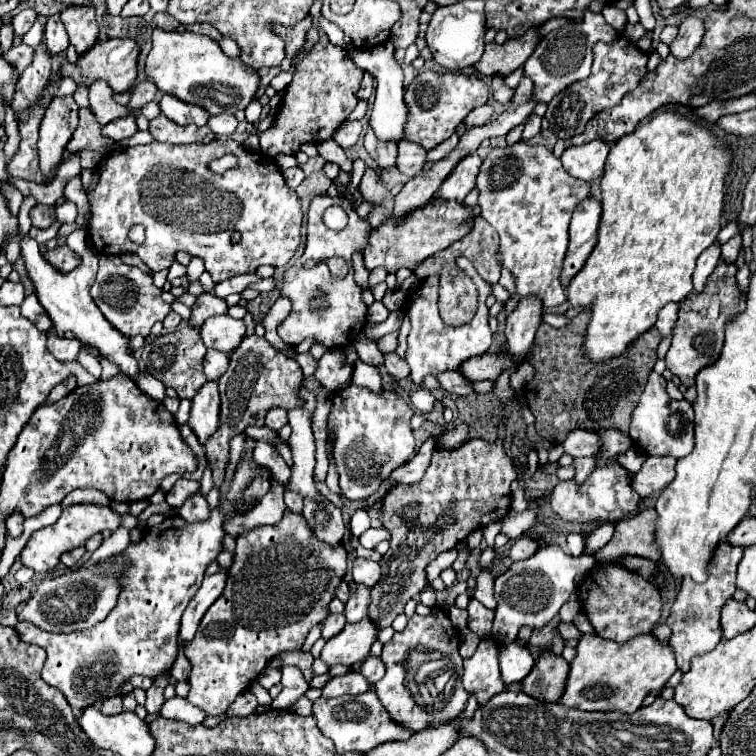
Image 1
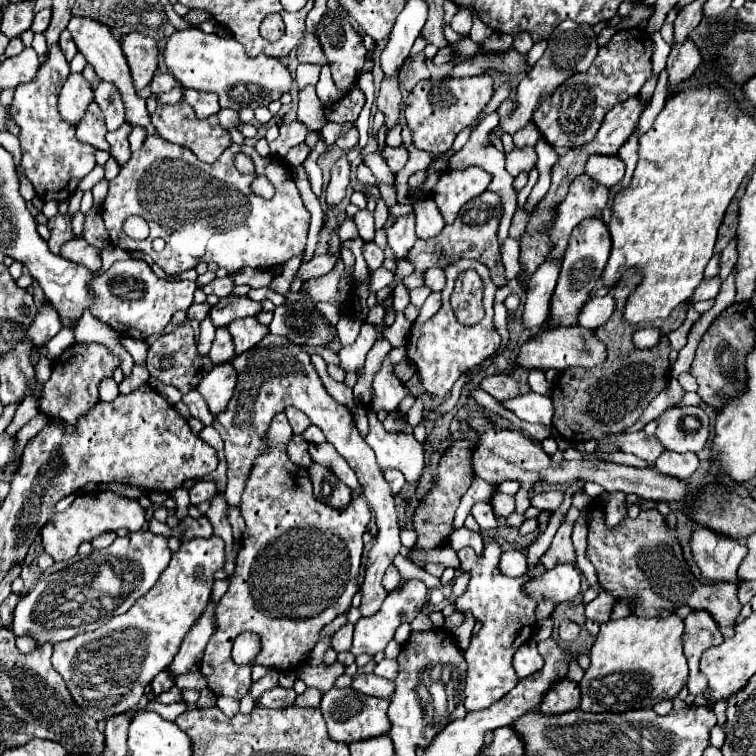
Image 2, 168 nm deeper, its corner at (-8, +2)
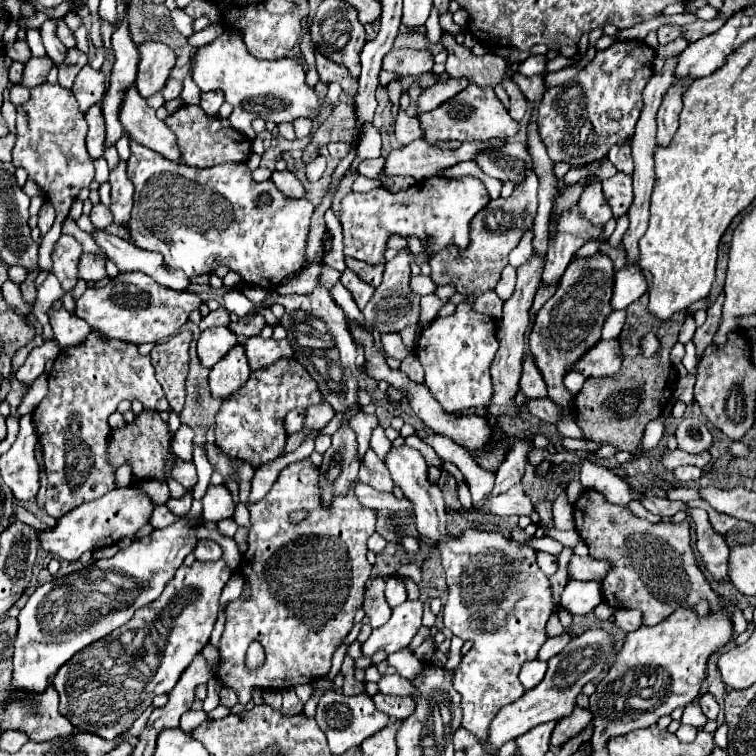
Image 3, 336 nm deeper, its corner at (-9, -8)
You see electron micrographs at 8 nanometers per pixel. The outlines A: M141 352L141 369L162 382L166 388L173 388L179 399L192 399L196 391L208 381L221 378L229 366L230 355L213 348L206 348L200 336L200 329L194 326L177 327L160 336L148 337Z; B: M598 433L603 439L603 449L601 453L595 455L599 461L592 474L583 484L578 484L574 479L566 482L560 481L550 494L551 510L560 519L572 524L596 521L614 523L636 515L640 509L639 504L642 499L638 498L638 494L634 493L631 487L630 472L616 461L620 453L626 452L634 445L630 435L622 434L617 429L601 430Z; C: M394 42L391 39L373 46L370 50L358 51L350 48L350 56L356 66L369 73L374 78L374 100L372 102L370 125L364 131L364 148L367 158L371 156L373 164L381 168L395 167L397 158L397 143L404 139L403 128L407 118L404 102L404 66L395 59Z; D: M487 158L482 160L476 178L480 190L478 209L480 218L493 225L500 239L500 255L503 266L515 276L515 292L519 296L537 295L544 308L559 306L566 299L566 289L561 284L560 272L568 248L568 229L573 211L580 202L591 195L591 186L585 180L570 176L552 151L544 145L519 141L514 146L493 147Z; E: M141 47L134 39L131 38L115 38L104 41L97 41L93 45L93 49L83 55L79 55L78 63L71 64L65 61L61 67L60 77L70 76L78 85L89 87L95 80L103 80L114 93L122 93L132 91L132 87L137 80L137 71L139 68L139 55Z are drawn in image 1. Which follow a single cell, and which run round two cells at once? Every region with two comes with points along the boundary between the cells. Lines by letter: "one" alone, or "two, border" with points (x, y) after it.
A: two, border (208, 348), (202, 363), (203, 373), (208, 380)
B: one
C: two, border (370, 124), (375, 135), (380, 140), (391, 140), (396, 143)
D: one
E: one

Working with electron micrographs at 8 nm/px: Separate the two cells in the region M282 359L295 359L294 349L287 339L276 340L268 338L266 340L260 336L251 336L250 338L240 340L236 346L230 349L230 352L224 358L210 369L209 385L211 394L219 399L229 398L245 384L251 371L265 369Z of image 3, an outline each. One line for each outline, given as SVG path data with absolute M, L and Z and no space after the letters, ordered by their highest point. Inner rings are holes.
M251 336L240 340L240 342L243 353L247 356L250 371L265 369L282 359L295 359L294 349L287 339L268 338L266 340L260 336Z
M239 342L210 369L211 394L219 399L229 398L245 384L250 374L247 356L243 353L242 343Z

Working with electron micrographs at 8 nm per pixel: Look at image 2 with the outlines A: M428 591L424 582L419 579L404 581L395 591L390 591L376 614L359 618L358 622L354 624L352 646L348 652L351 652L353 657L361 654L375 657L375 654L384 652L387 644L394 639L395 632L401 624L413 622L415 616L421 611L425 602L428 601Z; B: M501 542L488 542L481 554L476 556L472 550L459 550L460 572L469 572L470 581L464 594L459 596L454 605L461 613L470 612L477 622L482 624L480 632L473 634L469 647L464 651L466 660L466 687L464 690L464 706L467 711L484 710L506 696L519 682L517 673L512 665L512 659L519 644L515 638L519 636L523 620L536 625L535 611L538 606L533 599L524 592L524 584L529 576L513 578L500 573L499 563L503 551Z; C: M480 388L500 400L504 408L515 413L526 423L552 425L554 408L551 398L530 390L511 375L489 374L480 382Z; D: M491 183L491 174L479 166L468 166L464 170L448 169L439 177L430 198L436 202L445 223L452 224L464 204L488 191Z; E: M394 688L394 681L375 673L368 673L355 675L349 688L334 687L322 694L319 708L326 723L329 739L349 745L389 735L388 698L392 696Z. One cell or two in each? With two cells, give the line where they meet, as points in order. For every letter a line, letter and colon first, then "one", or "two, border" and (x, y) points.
A: one
B: one
C: two, border (529, 390), (504, 399), (501, 402)
D: one
E: two, border (350, 687), (367, 695), (387, 699)

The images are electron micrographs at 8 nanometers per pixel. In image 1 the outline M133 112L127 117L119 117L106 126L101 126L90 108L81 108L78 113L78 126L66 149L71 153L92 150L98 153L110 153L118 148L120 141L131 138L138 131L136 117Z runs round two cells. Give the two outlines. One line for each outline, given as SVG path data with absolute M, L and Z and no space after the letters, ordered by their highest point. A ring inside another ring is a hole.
M81 108L78 113L78 126L66 149L71 153L80 152L82 150L92 150L98 153L110 153L113 149L118 148L116 143L112 143L110 139L102 137L101 123L97 121L90 108Z
M133 112L127 117L119 117L119 120L113 120L106 126L102 126L102 137L110 139L112 143L119 145L120 141L131 138L138 131L136 117L138 112Z

